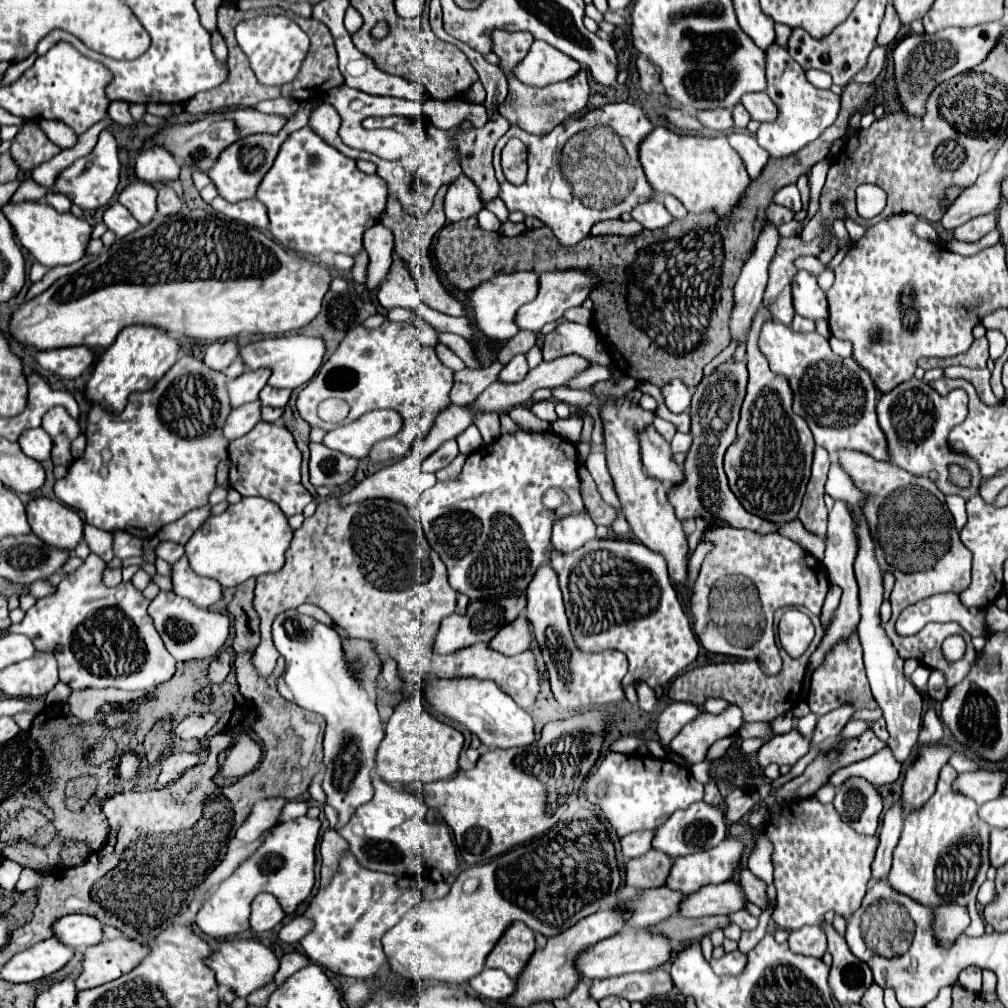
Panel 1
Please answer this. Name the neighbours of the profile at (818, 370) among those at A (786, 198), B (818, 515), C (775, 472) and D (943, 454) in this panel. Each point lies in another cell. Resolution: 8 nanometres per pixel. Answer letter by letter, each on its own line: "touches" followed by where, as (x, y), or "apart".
A: apart
B: touches (824, 448)
C: touches (788, 382)
D: touches (882, 429)

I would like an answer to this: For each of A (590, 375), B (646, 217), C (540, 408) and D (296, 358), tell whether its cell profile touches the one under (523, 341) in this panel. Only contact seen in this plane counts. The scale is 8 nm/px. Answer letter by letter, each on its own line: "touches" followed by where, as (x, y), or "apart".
A: apart
B: apart
C: apart
D: apart

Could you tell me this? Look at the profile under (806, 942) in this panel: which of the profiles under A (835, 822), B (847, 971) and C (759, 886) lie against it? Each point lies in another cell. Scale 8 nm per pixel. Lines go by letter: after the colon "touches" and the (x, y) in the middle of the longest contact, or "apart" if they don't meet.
A: touches (804, 925)
B: touches (826, 936)
C: apart

